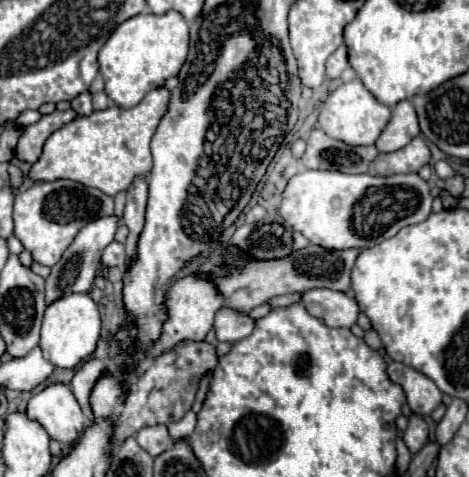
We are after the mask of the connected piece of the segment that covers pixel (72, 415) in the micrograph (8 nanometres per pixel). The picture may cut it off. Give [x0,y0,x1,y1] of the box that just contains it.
[28,383,86,443]

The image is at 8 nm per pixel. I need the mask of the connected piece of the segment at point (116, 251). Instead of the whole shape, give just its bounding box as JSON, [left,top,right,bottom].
[102,241,126,267]

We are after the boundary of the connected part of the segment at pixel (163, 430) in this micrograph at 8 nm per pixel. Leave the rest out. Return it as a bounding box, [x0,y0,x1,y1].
[136,425,174,457]

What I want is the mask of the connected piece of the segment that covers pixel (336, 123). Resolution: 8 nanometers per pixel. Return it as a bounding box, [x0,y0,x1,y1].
[318,79,390,145]

